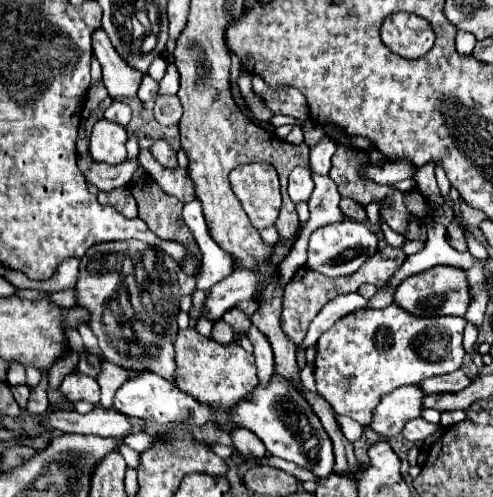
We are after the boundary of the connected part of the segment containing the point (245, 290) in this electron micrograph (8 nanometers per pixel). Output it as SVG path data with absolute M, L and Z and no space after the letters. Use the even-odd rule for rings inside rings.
M237 269L209 289L203 315L209 321L219 321L223 313L227 313L237 305L237 301L251 299L255 291L257 291L257 273L241 273L241 269Z

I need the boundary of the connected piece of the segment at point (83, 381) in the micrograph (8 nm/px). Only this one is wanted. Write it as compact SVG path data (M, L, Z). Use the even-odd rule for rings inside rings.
M79 371L69 373L61 383L61 393L67 395L71 401L87 401L87 403L99 403L99 385L93 377L83 375Z

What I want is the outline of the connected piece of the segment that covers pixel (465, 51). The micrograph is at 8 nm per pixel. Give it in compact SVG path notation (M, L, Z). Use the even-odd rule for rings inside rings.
M459 31L457 33L457 51L461 55L469 55L473 51L473 45L475 43L477 43L477 39L471 33L465 33L465 31Z

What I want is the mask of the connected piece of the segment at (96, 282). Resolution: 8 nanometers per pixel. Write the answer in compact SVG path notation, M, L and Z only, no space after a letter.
M111 241L105 245L93 245L81 257L79 279L75 285L77 305L85 307L91 313L89 327L99 337L101 361L111 361L117 367L133 373L133 371L151 371L159 377L165 377L169 383L175 383L175 339L177 339L177 315L179 301L183 295L193 295L195 291L195 275L187 275L167 253L145 245L143 241Z

